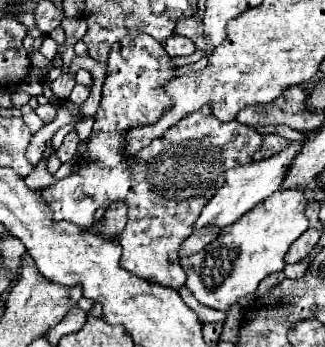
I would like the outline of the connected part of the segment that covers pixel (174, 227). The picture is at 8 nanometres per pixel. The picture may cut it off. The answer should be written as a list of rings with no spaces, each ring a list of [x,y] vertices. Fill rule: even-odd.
[[[134,35],[124,37],[118,43],[112,45],[110,57],[108,57],[108,71],[102,85],[102,101],[98,107],[98,113],[94,117],[92,135],[88,139],[88,149],[82,155],[82,159],[88,163],[84,167],[78,167],[72,175],[56,181],[54,185],[46,187],[42,191],[42,197],[46,197],[54,219],[56,221],[68,221],[78,227],[90,227],[92,225],[92,213],[100,207],[108,209],[112,203],[126,203],[128,205],[128,223],[118,237],[124,253],[120,265],[142,277],[142,279],[156,279],[164,287],[178,289],[184,285],[186,275],[180,267],[180,245],[190,237],[194,221],[200,217],[202,207],[214,197],[214,193],[224,185],[224,173],[230,167],[246,165],[250,163],[250,157],[256,153],[256,149],[262,143],[262,135],[256,133],[252,127],[246,127],[238,121],[222,123],[218,121],[210,107],[202,107],[184,119],[180,119],[176,125],[172,125],[164,137],[154,139],[148,147],[140,149],[130,159],[124,159],[124,139],[126,129],[154,123],[164,113],[164,85],[172,79],[176,65],[172,63],[172,57],[164,51],[162,43],[156,41],[150,35]]]

